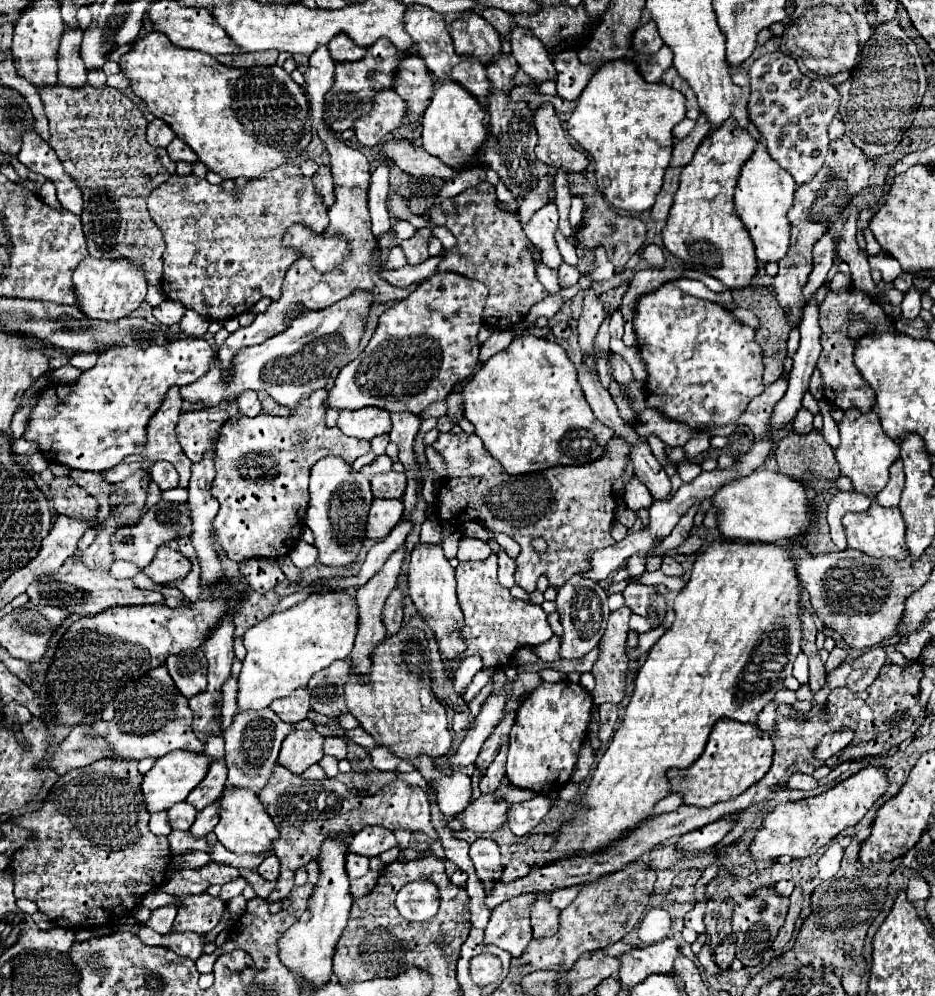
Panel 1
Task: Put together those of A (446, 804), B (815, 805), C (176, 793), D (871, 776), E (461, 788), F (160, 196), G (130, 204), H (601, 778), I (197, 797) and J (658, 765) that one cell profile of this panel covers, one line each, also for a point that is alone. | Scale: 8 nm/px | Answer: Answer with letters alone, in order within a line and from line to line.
A E
B D
C
F
G
H J
I

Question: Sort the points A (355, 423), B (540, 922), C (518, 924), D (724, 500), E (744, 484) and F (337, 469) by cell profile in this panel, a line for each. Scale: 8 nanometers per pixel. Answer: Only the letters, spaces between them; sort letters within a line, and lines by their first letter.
A
B
C
D E
F

